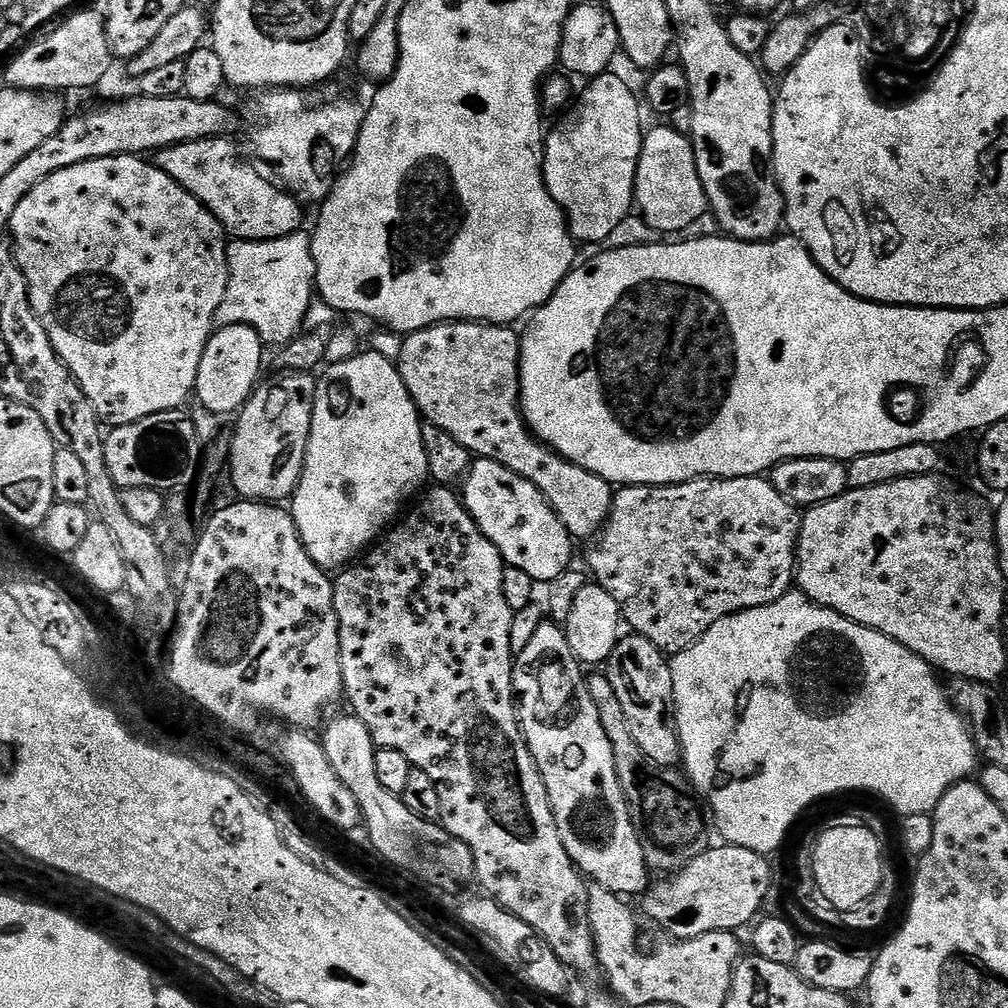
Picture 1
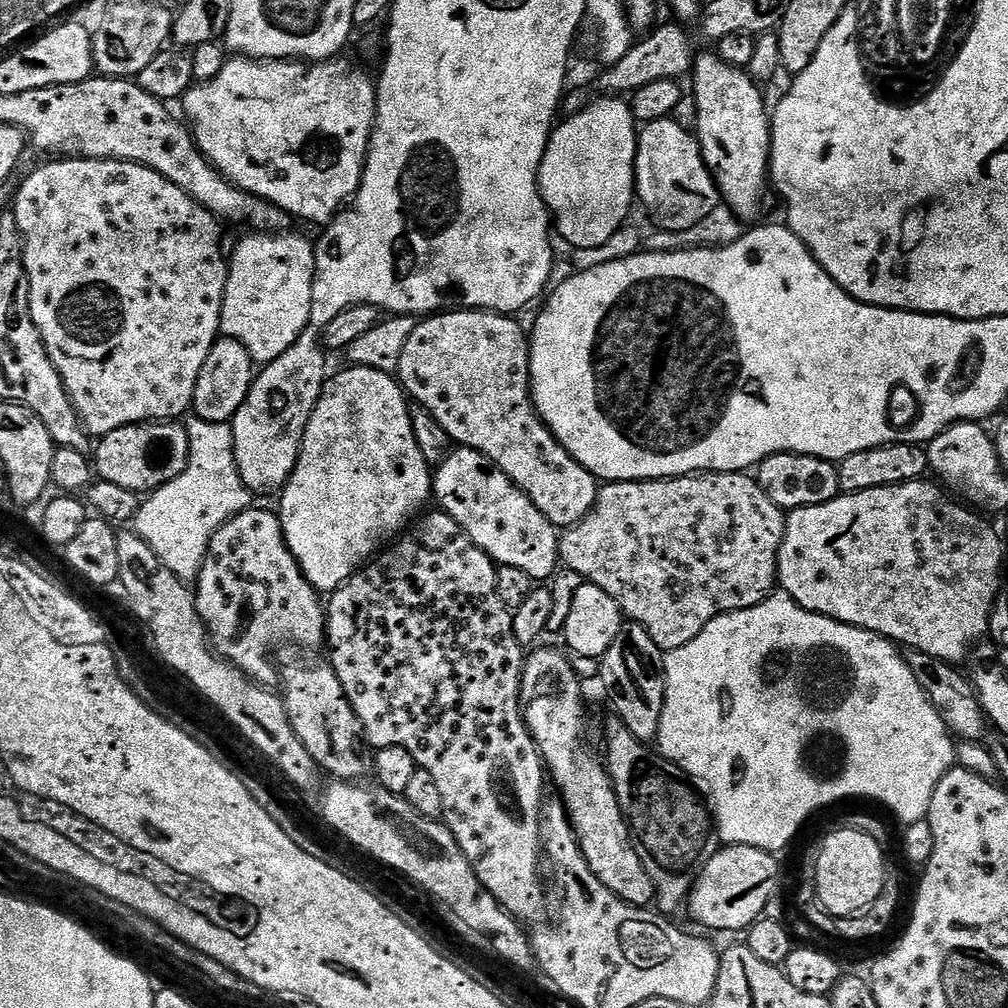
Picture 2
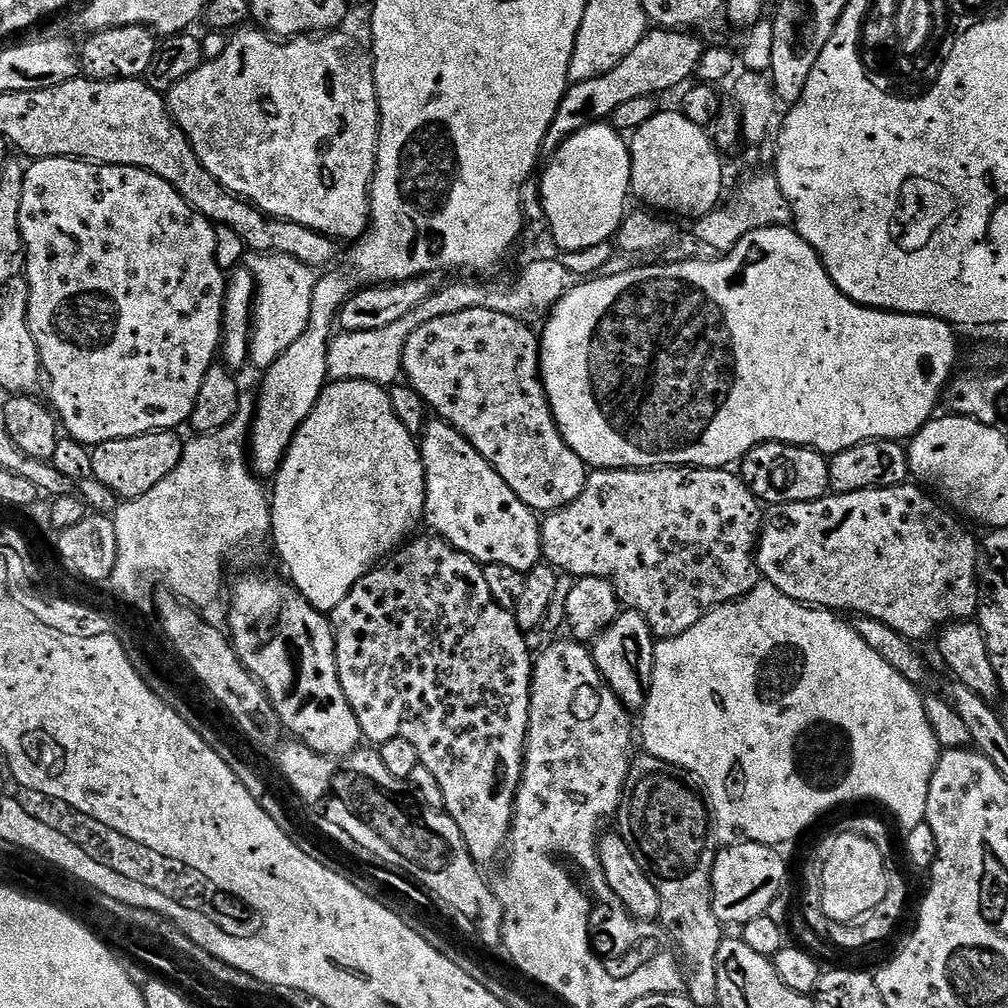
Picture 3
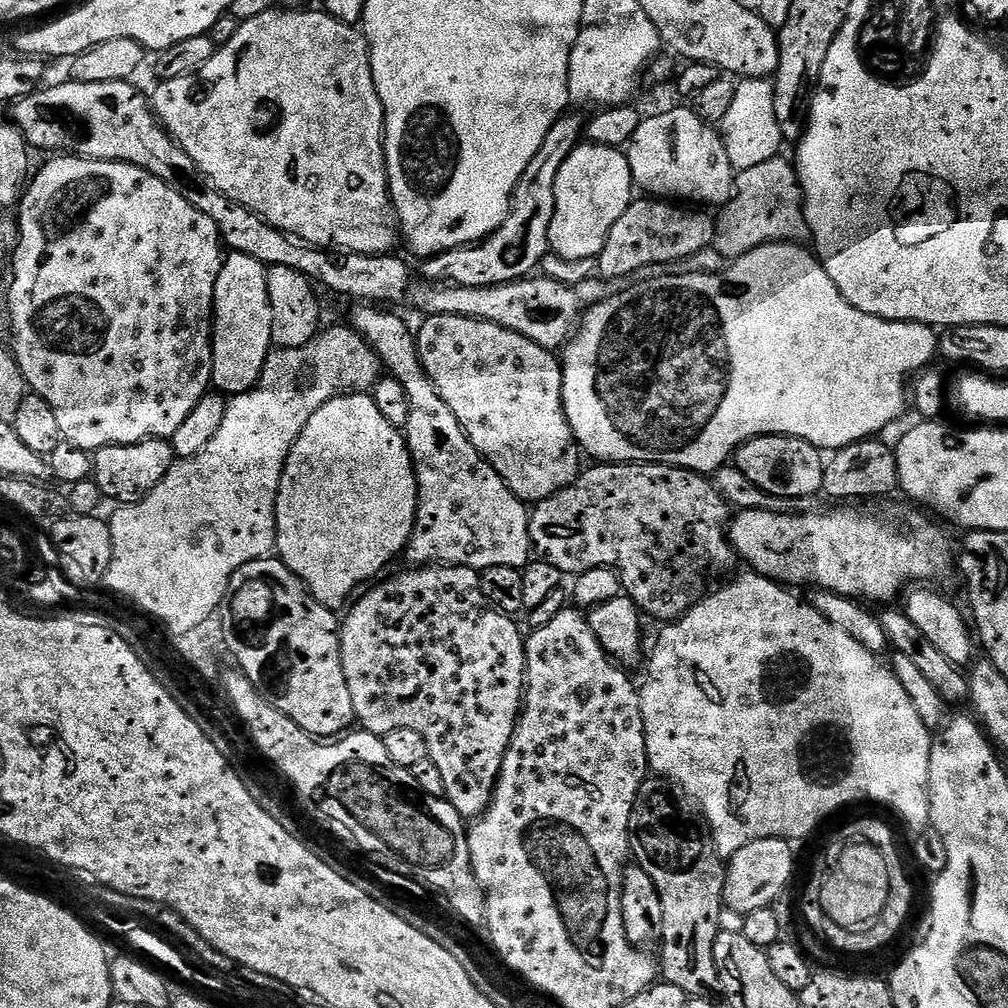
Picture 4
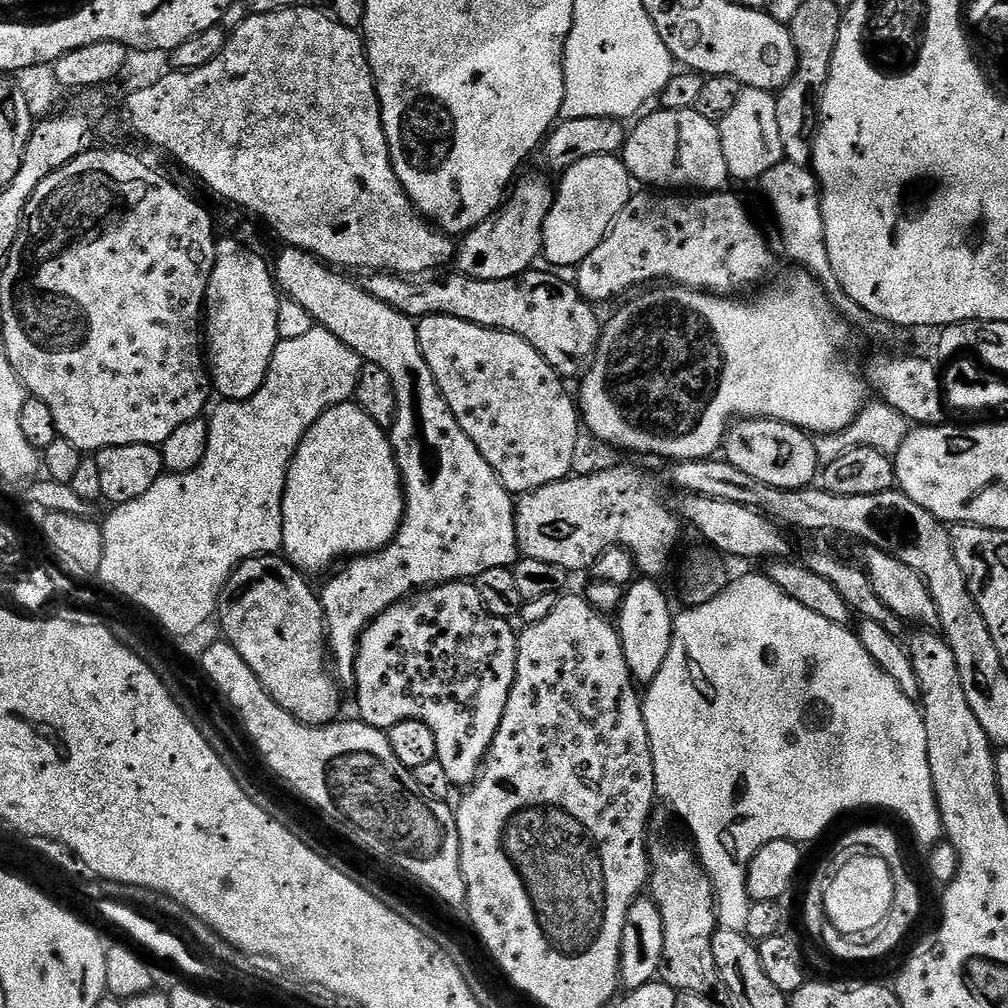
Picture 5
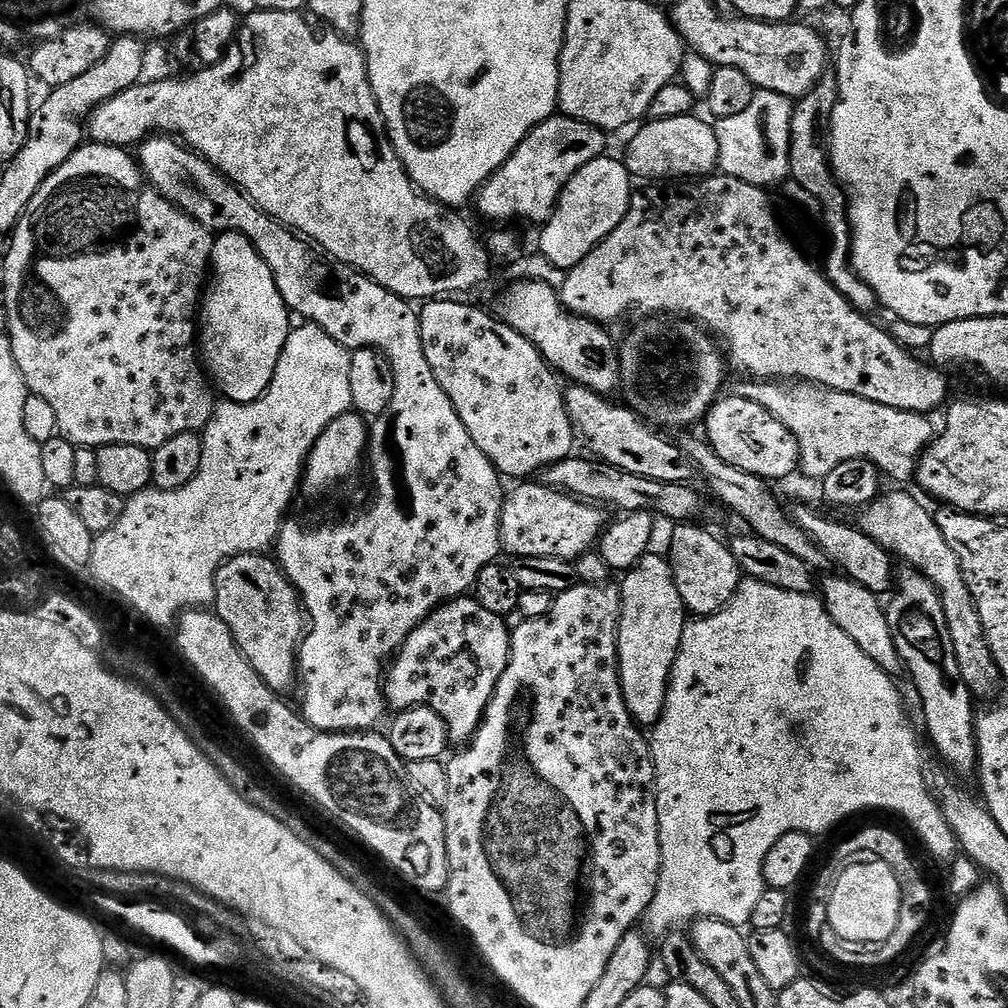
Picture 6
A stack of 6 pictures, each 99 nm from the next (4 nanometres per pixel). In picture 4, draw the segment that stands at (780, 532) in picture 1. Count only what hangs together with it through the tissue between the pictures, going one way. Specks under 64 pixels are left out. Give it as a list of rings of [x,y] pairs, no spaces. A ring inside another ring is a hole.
[[[596,462],[591,466],[593,468],[585,467],[573,484],[566,486],[558,494],[539,501],[531,509],[528,525],[535,555],[541,560],[549,560],[551,564],[558,566],[561,574],[568,574],[568,572],[579,574],[595,568],[614,568],[620,575],[621,589],[636,603],[645,617],[653,616],[654,619],[660,620],[659,622],[671,622],[685,616],[693,606],[704,599],[713,585],[725,579],[723,576],[731,570],[732,563],[737,563],[736,549],[732,547],[732,541],[729,539],[730,505],[728,501],[707,475],[692,472],[689,468],[675,468],[672,464],[610,464],[607,462]]]

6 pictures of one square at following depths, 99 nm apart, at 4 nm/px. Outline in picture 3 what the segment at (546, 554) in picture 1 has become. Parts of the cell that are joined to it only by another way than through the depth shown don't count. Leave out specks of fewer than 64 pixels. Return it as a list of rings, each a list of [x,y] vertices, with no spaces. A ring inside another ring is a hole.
[[[439,418],[429,419],[423,433],[422,439],[419,441],[420,457],[424,460],[424,477],[426,478],[426,494],[424,495],[424,518],[423,523],[429,524],[431,531],[440,539],[446,540],[451,548],[456,548],[460,552],[464,552],[470,558],[474,558],[478,563],[485,564],[501,564],[502,566],[514,566],[514,570],[527,573],[530,569],[542,560],[542,549],[540,546],[540,529],[541,521],[538,519],[537,513],[531,508],[527,508],[525,504],[518,498],[518,494],[514,494],[514,490],[510,490],[510,486],[506,486],[506,482],[502,482],[502,478],[498,474],[498,470],[494,470],[494,466],[490,462],[486,462],[486,458],[482,458],[482,454],[478,454],[478,450],[474,450],[474,446],[470,446],[470,442],[461,432],[454,430],[444,420]]]

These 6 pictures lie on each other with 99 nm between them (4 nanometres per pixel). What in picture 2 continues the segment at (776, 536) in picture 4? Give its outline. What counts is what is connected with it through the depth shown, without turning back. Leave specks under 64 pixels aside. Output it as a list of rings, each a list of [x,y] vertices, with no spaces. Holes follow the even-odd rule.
[[[921,478],[905,484],[841,494],[818,506],[791,509],[786,516],[786,530],[780,543],[780,553],[776,556],[776,578],[783,595],[789,596],[798,606],[811,612],[829,616],[855,628],[865,628],[868,632],[885,636],[905,649],[930,654],[930,658],[935,660],[945,660],[953,666],[959,665],[959,660],[963,656],[965,659],[970,650],[988,636],[988,616],[1001,595],[1000,571],[1004,568],[1004,544],[1000,541],[999,534],[983,520],[985,517],[979,511],[965,506],[959,499],[949,495],[939,483],[936,484],[931,484],[928,478]]]

